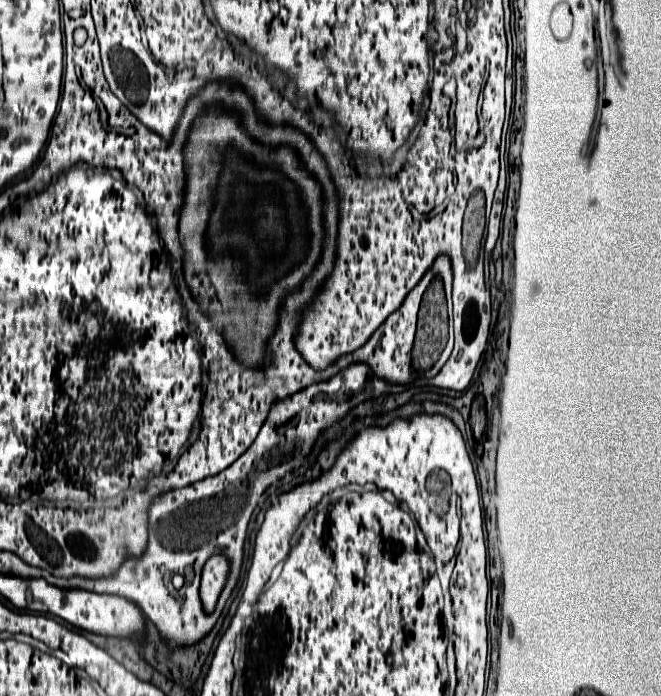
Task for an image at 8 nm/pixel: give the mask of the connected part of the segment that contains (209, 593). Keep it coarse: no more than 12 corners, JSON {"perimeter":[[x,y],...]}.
{"perimeter":[[224,554],[206,560],[200,580],[200,600],[206,614],[216,602],[230,574]]}

